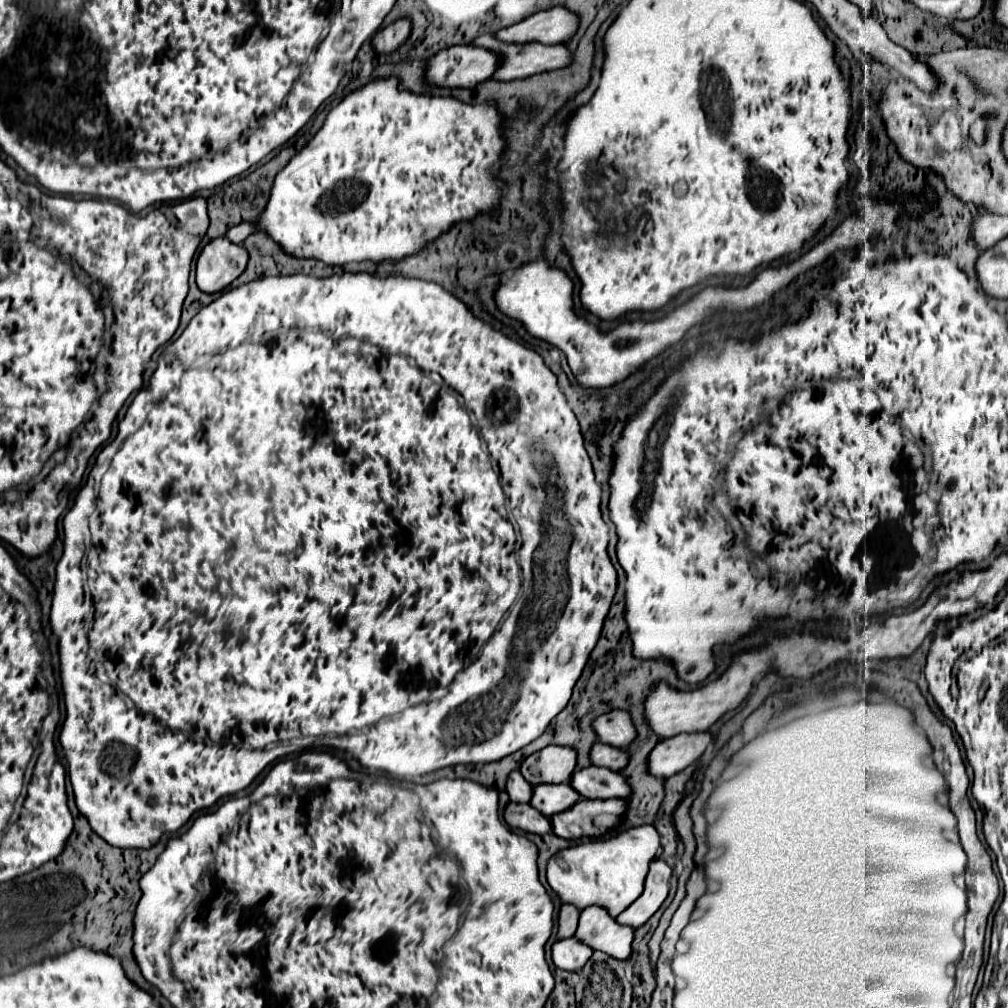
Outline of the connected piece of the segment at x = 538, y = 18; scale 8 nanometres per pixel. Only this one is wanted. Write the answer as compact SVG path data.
M557 6L551 10L543 10L537 14L531 14L529 18L497 30L493 36L501 42L509 44L529 44L529 42L539 42L539 44L563 44L569 40L577 30L577 16L571 14L569 10Z

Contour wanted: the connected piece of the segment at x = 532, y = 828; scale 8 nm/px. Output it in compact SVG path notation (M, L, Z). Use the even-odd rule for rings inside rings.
M509 802L503 810L505 822L509 822L511 828L519 828L523 832L533 832L533 834L547 834L551 832L549 828L549 818L537 812L529 804L515 804Z

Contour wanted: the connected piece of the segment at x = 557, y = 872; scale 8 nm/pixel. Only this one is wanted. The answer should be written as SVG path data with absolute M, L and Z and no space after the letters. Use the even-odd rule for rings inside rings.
M635 826L605 840L589 840L565 850L559 850L547 862L547 882L561 902L575 904L579 910L587 906L603 906L615 918L643 892L643 882L649 872L649 862L659 848L659 834L653 826Z

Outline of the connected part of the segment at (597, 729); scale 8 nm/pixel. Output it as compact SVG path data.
M611 710L607 714L597 716L591 722L591 728L599 742L615 748L623 748L635 738L635 728L631 724L629 712L625 710Z

